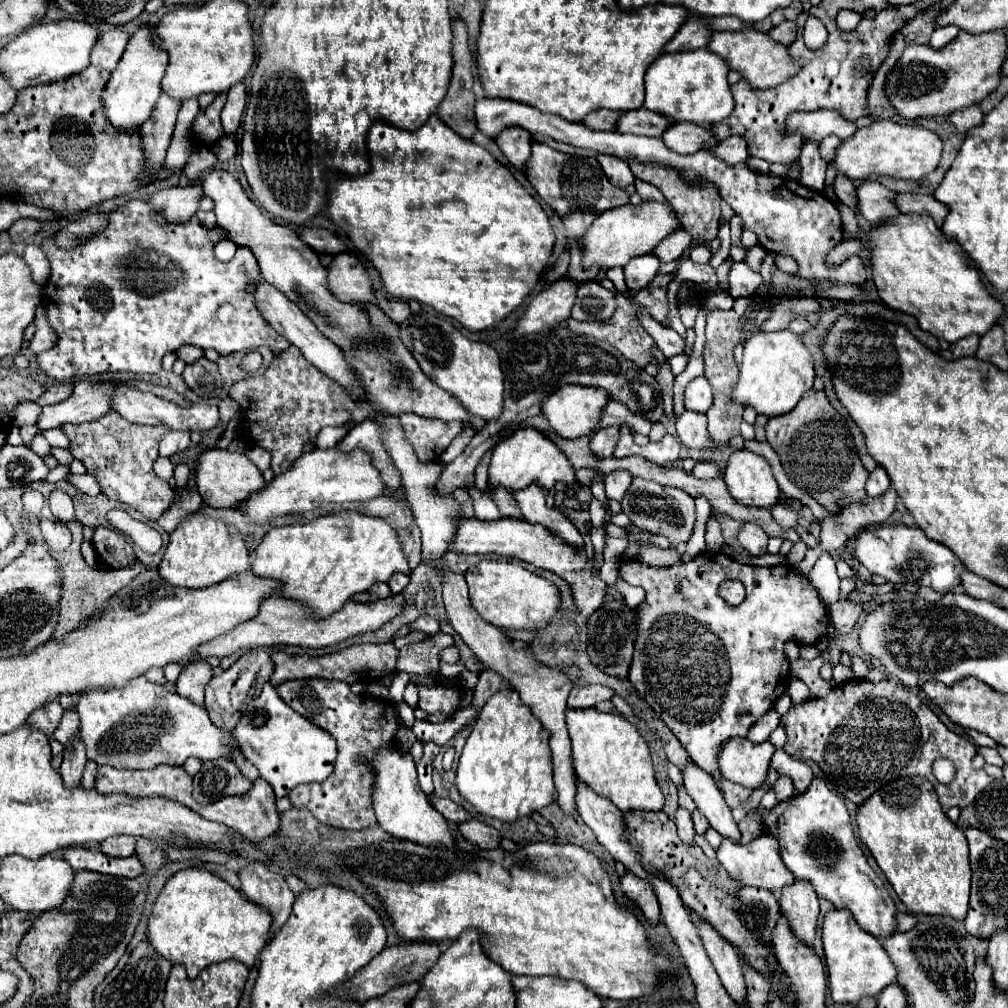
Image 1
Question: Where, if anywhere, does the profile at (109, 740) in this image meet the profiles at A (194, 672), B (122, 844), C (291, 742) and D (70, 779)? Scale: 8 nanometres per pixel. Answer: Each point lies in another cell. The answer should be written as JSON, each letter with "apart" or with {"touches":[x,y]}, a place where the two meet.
{"A":{"touches":[187,698]},"B":"apart","C":{"touches":[235,740]},"D":{"touches":[84,747]}}

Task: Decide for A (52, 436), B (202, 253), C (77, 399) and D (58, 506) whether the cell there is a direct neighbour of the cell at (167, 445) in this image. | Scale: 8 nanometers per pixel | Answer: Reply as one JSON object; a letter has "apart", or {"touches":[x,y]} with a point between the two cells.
{"A":"apart","B":"apart","C":"apart","D":"apart"}

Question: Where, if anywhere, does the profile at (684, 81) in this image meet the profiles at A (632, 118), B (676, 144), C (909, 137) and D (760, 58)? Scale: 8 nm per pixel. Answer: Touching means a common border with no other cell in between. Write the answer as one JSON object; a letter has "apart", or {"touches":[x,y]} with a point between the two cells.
{"A":{"touches":[657,113]},"B":{"touches":[692,122]},"C":"apart","D":{"touches":[719,56]}}

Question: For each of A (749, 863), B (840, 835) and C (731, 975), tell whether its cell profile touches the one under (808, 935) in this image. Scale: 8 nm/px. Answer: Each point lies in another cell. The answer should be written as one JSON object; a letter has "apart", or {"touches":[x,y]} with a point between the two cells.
{"A":{"touches":[785,886]},"B":{"touches":[811,886]},"C":"apart"}

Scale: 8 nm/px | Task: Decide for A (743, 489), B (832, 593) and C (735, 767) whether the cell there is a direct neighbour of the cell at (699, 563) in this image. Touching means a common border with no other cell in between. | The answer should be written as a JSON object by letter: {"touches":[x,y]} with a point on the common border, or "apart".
{"A":"apart","B":{"touches":[816,590]},"C":{"touches":[720,748]}}

